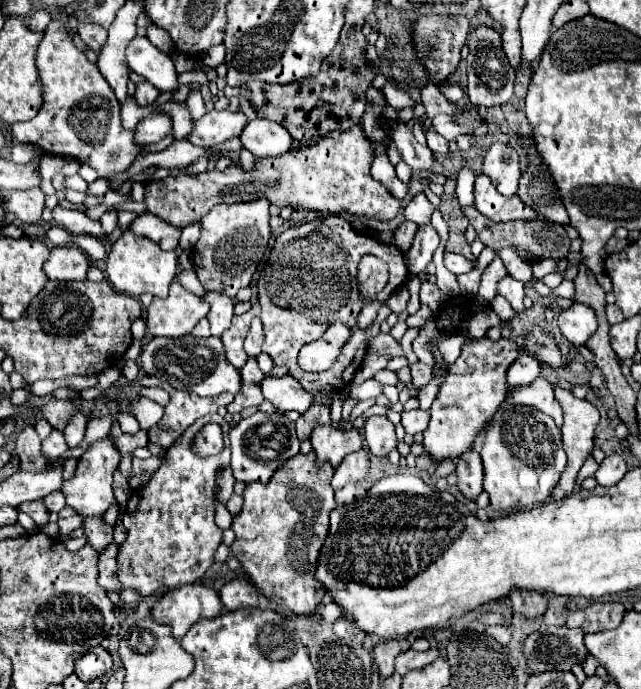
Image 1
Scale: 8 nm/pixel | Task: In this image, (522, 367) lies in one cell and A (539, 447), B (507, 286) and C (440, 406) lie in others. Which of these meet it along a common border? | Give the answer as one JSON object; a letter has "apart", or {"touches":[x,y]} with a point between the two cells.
{"A":"apart","B":"apart","C":{"touches":[507,370]}}

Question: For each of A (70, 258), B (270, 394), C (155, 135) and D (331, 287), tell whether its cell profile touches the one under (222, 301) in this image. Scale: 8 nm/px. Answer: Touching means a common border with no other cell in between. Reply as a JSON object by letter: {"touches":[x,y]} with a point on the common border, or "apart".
{"A":"apart","B":"apart","C":"apart","D":"apart"}

